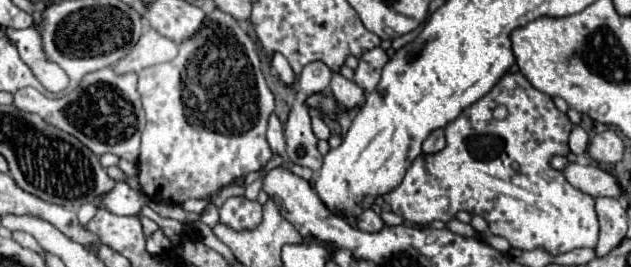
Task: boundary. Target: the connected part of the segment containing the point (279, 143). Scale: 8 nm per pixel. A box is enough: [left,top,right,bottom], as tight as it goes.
[266,114,286,154]

